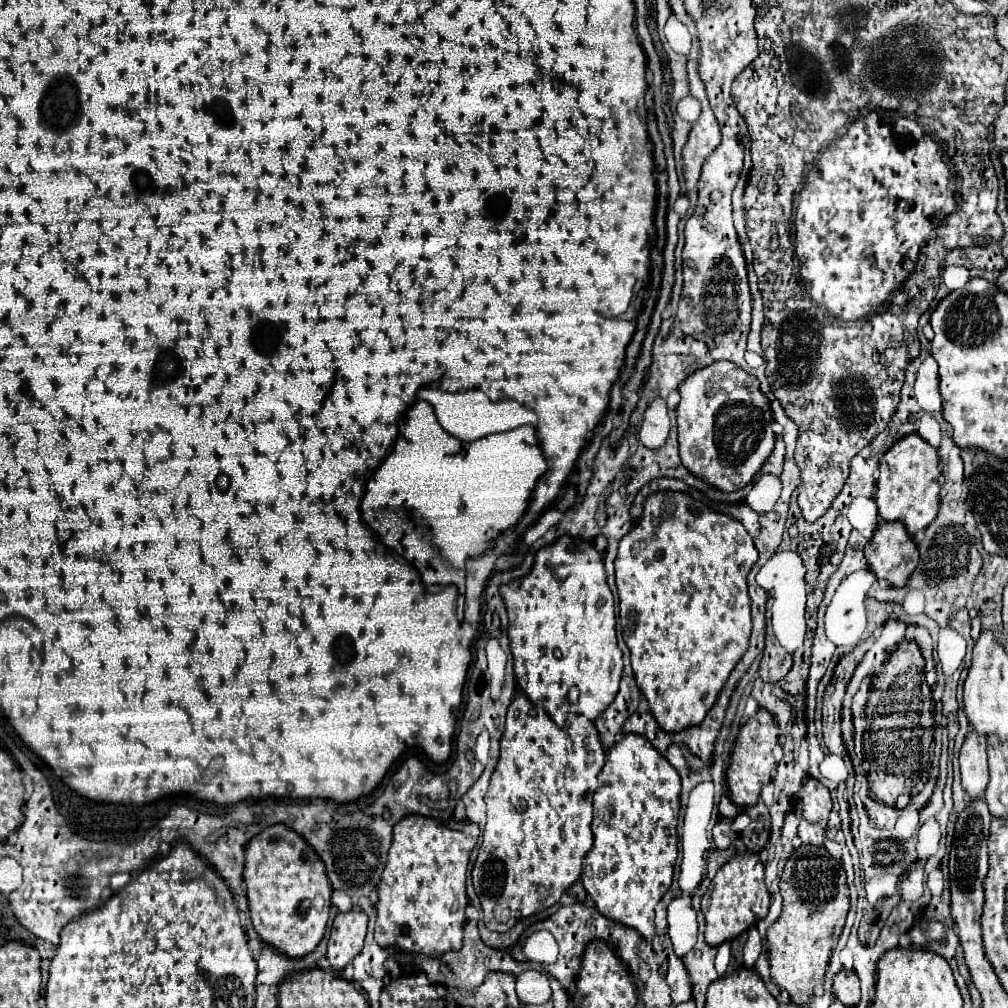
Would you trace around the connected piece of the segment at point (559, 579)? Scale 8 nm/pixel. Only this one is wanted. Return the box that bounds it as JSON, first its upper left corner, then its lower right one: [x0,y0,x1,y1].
[500,536,622,728]

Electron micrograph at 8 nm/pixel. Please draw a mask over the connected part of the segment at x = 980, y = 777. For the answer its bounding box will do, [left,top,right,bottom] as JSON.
[960,730,988,798]

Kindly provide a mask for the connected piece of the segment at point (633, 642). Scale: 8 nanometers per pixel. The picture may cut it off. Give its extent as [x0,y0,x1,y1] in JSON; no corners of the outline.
[616,494,758,734]

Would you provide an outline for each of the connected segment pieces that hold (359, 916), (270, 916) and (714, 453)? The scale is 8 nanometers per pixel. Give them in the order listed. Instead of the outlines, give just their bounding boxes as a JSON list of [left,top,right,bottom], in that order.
[[328,910,368,970],[244,824,332,958],[676,360,776,492]]

